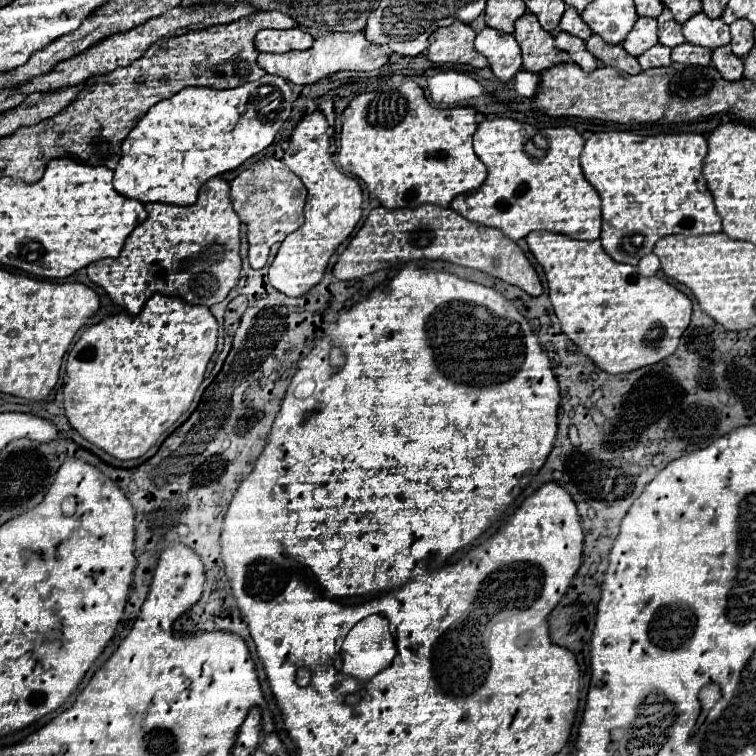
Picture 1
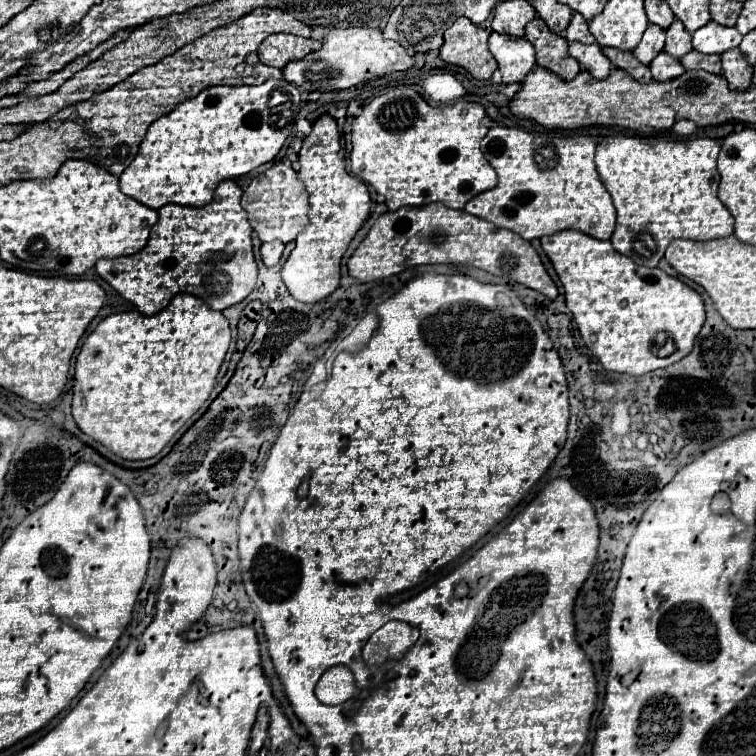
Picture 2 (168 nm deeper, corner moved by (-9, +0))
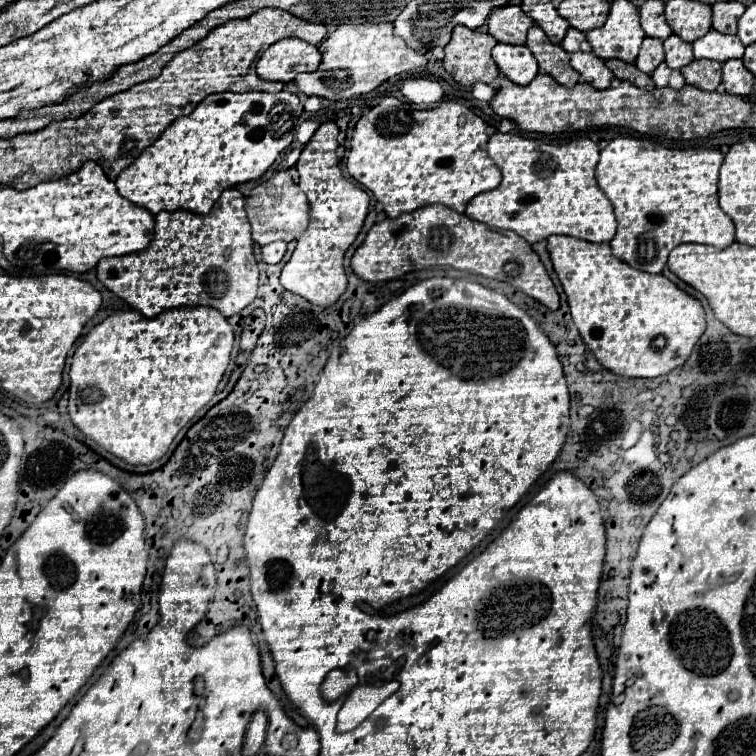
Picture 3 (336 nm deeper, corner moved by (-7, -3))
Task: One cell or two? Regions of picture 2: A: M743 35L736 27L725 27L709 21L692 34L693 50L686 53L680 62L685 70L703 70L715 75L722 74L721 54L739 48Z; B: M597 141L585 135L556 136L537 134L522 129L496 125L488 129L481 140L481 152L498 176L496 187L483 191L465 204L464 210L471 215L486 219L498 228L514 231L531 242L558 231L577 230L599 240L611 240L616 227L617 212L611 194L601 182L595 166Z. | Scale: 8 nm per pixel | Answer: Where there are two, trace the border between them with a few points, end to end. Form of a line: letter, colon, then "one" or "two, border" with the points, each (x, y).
A: two, border (693, 50), (708, 54), (715, 53), (720, 56)
B: one

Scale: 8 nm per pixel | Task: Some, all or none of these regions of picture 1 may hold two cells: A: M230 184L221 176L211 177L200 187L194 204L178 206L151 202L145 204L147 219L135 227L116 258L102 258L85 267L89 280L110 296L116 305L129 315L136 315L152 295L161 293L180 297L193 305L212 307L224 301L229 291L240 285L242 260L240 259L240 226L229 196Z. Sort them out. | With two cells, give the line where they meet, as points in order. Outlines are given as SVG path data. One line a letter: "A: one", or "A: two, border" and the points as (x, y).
A: one

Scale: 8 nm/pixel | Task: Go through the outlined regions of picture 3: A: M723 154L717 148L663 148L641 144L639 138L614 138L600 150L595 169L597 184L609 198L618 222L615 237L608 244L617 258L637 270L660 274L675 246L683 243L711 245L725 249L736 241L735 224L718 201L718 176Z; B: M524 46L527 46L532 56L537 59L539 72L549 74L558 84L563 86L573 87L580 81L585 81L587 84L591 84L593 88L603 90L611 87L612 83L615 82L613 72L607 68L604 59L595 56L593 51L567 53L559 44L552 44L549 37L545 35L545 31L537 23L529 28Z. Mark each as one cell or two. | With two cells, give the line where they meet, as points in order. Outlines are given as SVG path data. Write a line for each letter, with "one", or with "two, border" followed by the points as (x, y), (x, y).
A: one
B: two, border (570, 53), (570, 65), (578, 73), (581, 80)

